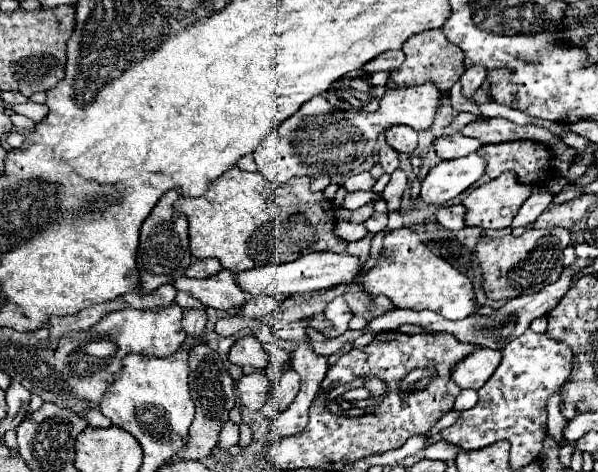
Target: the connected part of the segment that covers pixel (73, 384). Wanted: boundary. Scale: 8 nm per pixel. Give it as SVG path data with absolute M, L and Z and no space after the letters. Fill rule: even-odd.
M175 303L173 307L157 309L121 309L105 315L91 331L73 331L59 341L55 351L55 369L63 375L67 385L73 389L75 397L87 399L95 405L101 403L111 377L123 367L123 357L129 353L149 355L149 357L167 357L177 351L177 347L187 337L181 327L183 309ZM105 347L105 351L93 351Z

